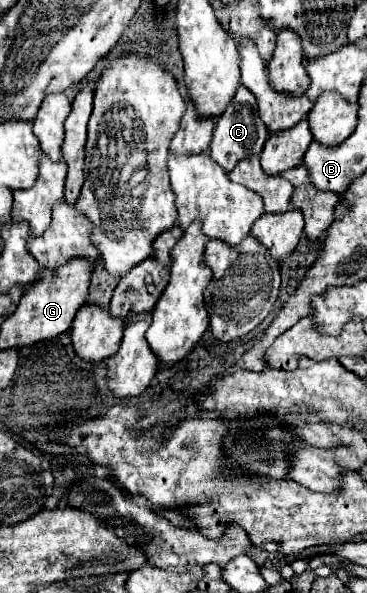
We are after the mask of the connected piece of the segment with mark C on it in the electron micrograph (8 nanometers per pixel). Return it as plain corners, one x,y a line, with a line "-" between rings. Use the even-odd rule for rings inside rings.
239,85
233,101
227,105
227,109
215,121
215,131
213,131
213,141
211,141
209,153
225,171
231,171
241,161
241,157
261,153
267,137
269,137
269,129
265,129
265,123
261,121
261,117
257,113
257,101
255,101
253,93
249,93
249,89

